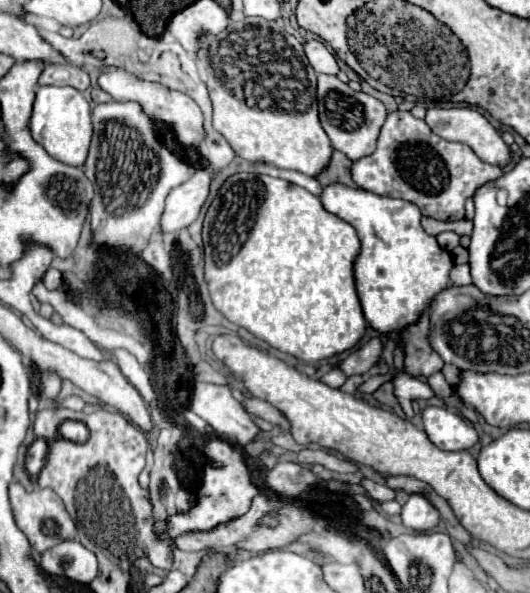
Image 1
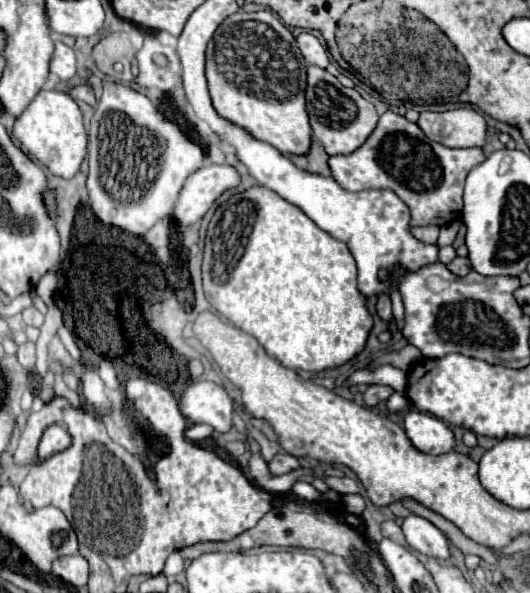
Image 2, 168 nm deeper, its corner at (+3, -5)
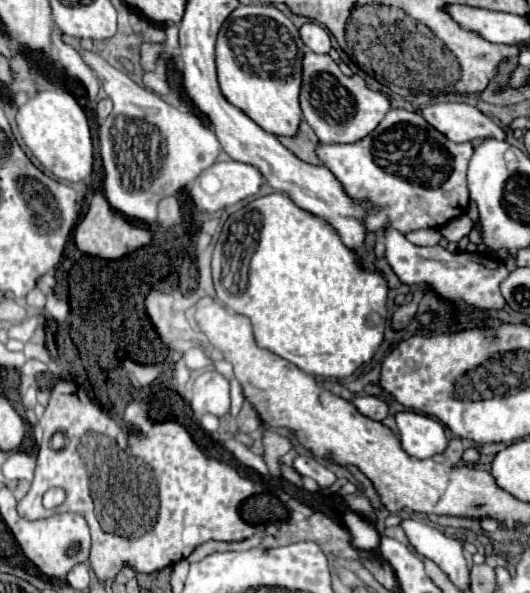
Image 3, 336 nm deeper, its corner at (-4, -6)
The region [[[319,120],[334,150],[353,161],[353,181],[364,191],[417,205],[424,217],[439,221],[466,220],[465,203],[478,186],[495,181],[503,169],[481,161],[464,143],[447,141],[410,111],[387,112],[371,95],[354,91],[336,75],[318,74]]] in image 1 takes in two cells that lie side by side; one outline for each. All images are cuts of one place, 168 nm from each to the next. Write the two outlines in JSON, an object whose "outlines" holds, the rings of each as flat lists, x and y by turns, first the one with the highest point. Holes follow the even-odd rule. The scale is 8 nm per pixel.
{"outlines":[[[318,74,317,102,319,120,334,150,355,162,373,154,377,140,387,119,385,105,371,95,354,91,336,75]],[[401,110,388,113,373,154,355,161,351,167,353,181,364,191,409,201,417,205,424,217,431,217,439,221,466,220,465,203,468,196,473,195,478,186,495,181,502,172,503,169,497,165,489,165,481,161,473,149,469,148,469,145,447,141,439,137,431,131,424,119,413,117,410,111]]]}

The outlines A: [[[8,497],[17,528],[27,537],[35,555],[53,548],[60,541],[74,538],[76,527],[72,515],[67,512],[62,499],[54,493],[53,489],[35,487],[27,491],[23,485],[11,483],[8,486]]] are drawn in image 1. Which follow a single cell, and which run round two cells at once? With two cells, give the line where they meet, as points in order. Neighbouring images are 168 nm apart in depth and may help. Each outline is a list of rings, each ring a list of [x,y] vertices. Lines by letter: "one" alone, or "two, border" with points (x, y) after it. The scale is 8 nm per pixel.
A: one

